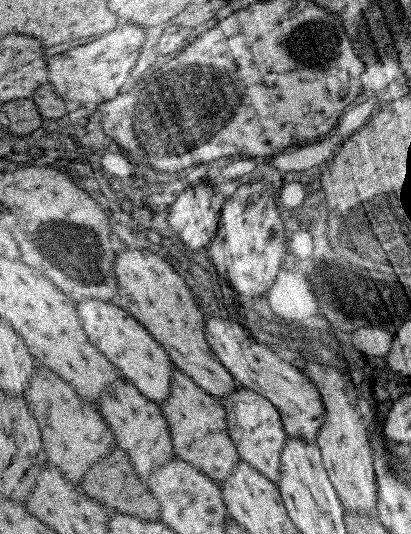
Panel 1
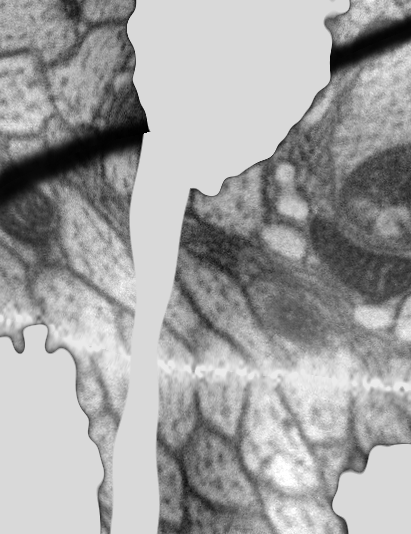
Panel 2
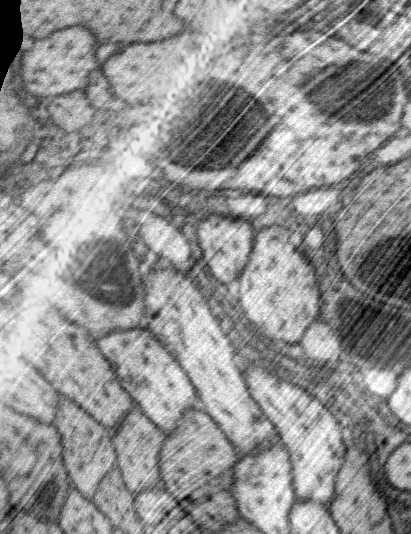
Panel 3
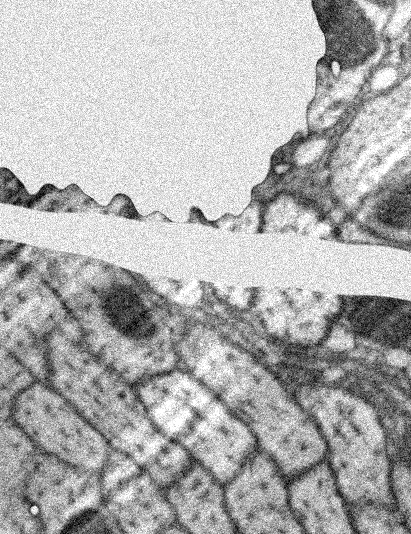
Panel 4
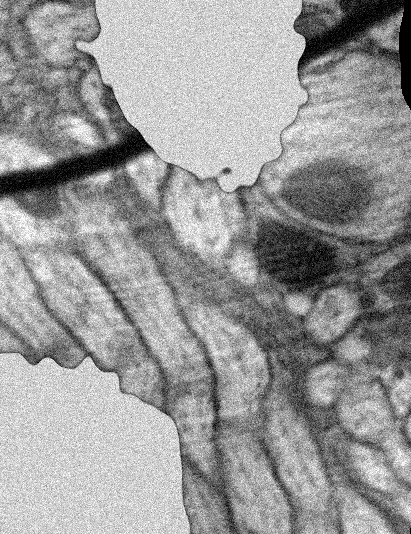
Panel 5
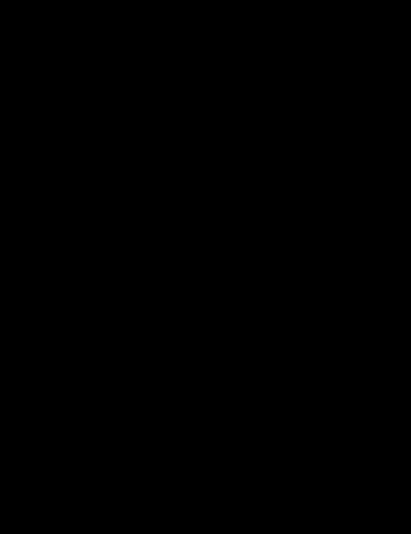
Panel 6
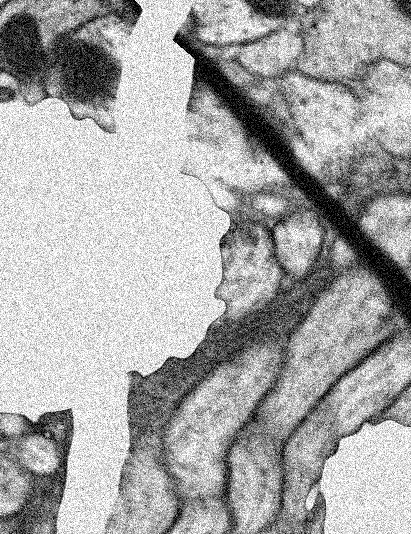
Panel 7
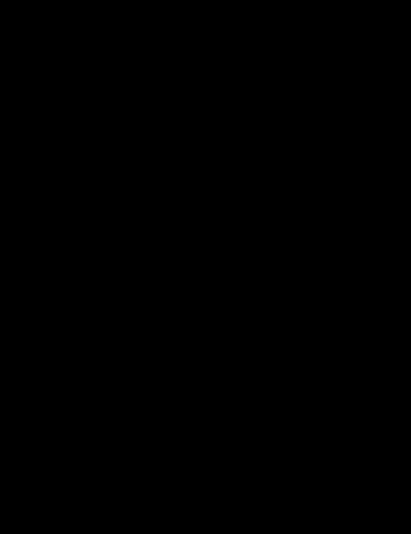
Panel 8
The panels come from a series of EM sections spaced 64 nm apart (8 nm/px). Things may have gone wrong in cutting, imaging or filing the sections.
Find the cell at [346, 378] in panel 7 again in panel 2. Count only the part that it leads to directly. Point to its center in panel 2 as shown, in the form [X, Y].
[74, 302]

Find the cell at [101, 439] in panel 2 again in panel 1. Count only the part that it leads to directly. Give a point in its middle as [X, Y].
[189, 501]

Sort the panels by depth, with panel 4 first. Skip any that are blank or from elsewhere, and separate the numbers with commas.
4, 5, 3, 7, 1, 2

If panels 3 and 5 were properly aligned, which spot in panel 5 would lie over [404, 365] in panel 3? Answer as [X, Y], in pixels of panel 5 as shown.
[324, 285]

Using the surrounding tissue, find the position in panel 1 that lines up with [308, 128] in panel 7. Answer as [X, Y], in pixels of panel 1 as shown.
[108, 86]

